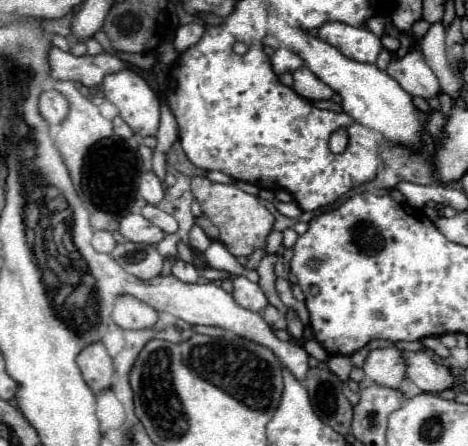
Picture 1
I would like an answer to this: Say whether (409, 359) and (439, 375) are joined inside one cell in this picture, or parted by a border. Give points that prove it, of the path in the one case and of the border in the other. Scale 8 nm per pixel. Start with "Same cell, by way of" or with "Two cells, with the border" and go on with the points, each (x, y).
Same cell, by way of (424, 364)

